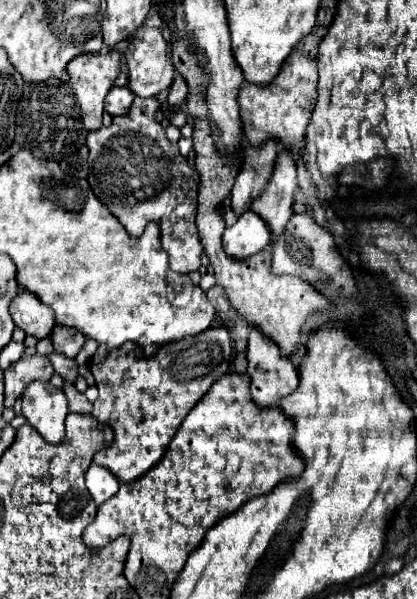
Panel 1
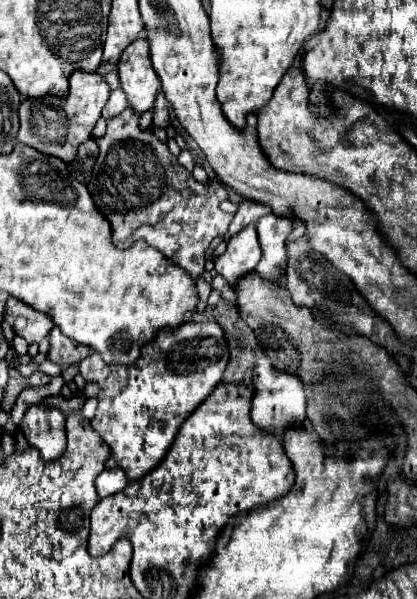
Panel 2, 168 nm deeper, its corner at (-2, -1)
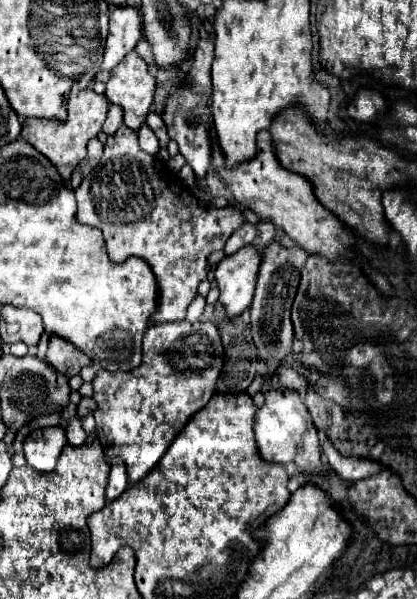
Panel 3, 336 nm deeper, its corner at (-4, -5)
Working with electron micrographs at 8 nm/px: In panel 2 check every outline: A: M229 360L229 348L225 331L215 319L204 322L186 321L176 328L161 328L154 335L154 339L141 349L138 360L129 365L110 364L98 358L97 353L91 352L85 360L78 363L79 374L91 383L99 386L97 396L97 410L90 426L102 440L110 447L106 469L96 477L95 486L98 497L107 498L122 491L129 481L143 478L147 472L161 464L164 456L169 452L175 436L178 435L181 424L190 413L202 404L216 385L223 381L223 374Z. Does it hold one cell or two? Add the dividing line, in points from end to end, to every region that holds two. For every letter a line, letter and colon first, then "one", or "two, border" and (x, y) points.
A: two, border (106, 468), (118, 466), (128, 481)

